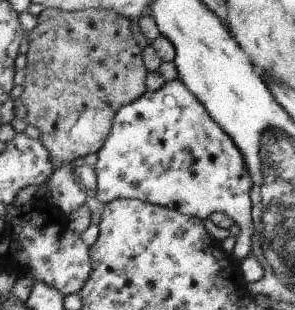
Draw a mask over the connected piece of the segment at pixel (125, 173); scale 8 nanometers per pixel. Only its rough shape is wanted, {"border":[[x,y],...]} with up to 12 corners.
{"border":[[180,78],[114,115],[104,205],[221,212],[252,254],[254,181]]}

